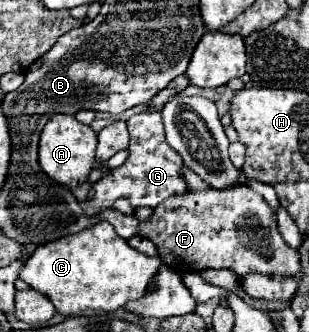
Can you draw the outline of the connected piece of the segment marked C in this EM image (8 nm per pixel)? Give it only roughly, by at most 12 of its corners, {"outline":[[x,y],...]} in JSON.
{"outline":[[109,222],[37,246],[19,278],[57,312],[113,312],[159,258]]}

